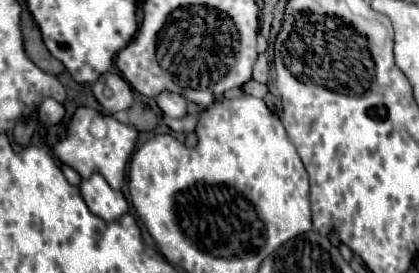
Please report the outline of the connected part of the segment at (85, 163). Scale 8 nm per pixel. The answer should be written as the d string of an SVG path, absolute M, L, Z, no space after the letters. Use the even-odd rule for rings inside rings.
M78 108L76 114L72 116L70 124L68 124L66 136L56 144L54 152L56 152L60 162L72 166L82 178L88 178L94 172L100 172L100 174L104 174L108 184L112 184L112 188L118 190L122 186L122 182L124 182L124 170L126 170L128 160L130 160L130 154L134 152L138 132L132 126L118 122L114 116L102 116L106 126L108 126L108 132L106 132L104 138L98 140L88 130L94 116L100 116L100 114L96 110L90 110L90 108Z

